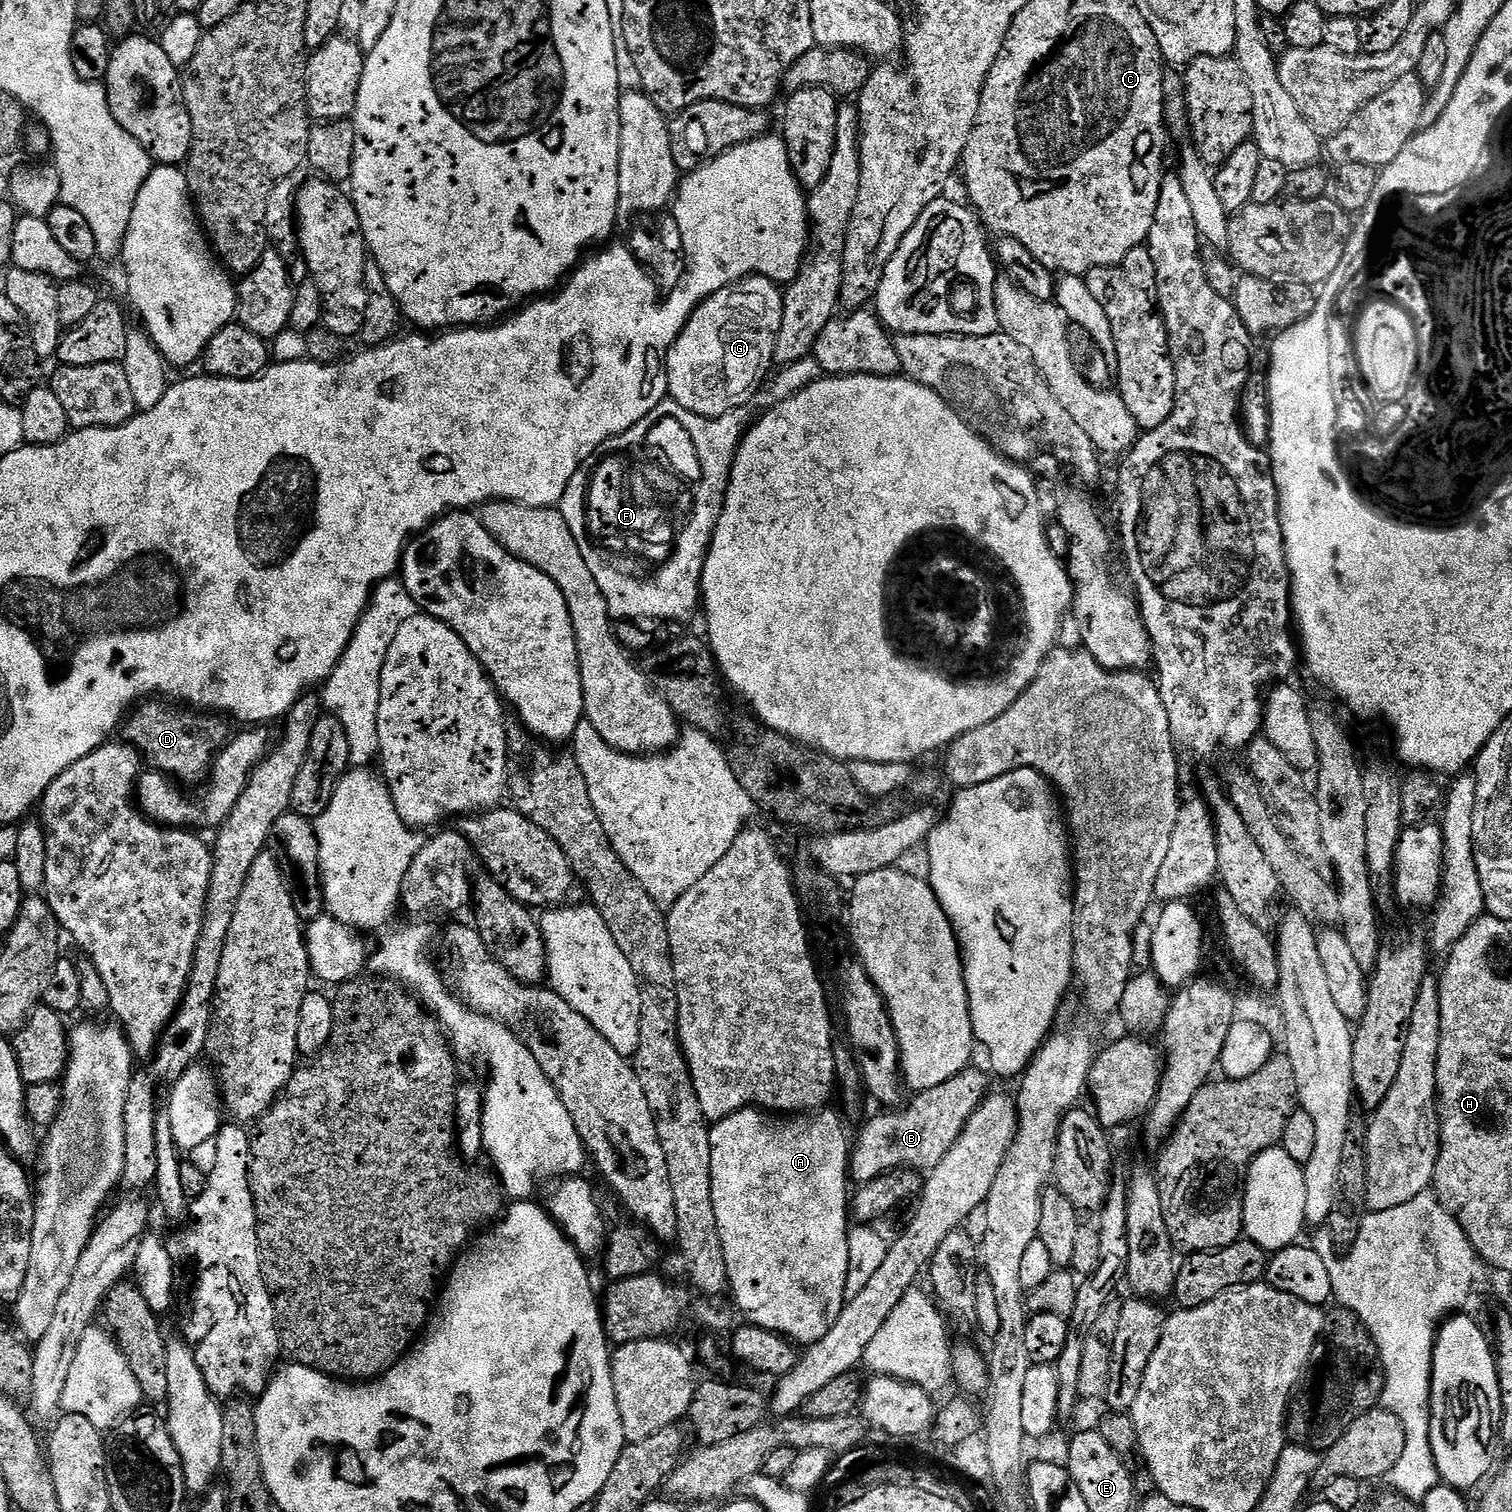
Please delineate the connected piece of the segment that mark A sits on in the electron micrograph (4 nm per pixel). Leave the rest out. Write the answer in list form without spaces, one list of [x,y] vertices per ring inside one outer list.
[[[744,1108],[715,1121],[710,1128],[714,1218],[718,1218],[730,1296],[744,1311],[747,1323],[777,1332],[797,1346],[826,1338],[846,1303],[850,1136],[844,1133],[839,1118],[827,1112],[783,1116]]]

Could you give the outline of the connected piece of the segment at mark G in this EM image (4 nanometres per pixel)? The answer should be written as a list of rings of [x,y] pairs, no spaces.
[[[751,275],[706,298],[692,312],[682,334],[668,352],[668,396],[699,416],[713,418],[753,403],[774,368],[774,342],[782,326],[784,294],[781,285],[765,276]]]

